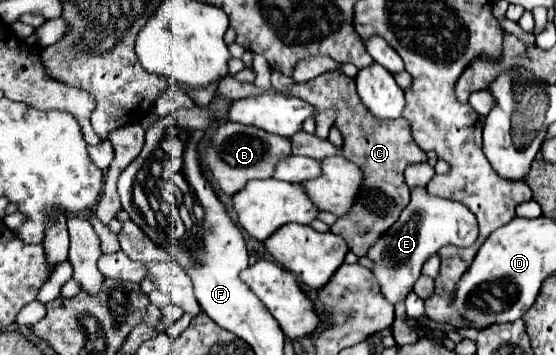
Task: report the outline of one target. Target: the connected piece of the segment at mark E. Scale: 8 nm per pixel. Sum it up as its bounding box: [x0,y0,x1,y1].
[368,187,478,303]

